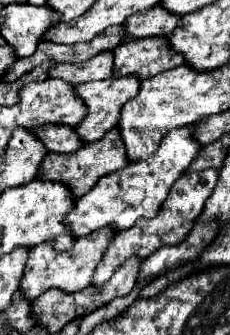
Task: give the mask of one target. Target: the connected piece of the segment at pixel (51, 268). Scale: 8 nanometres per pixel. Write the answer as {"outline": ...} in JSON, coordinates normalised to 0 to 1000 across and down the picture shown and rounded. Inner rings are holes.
{"outline":[[[417,690],[417,701],[374,701],[374,707],[330,713],[313,743],[278,755],[243,755],[226,719],[139,737],[122,755],[96,839],[87,839],[87,869],[104,893],[148,899],[157,887],[174,887],[191,869],[226,857],[278,875],[322,875],[322,869],[383,857],[400,833],[400,809],[417,803],[417,785],[435,785],[435,761],[452,761],[452,737],[470,737],[478,719],[487,719],[487,701],[470,701],[470,690]]]}

